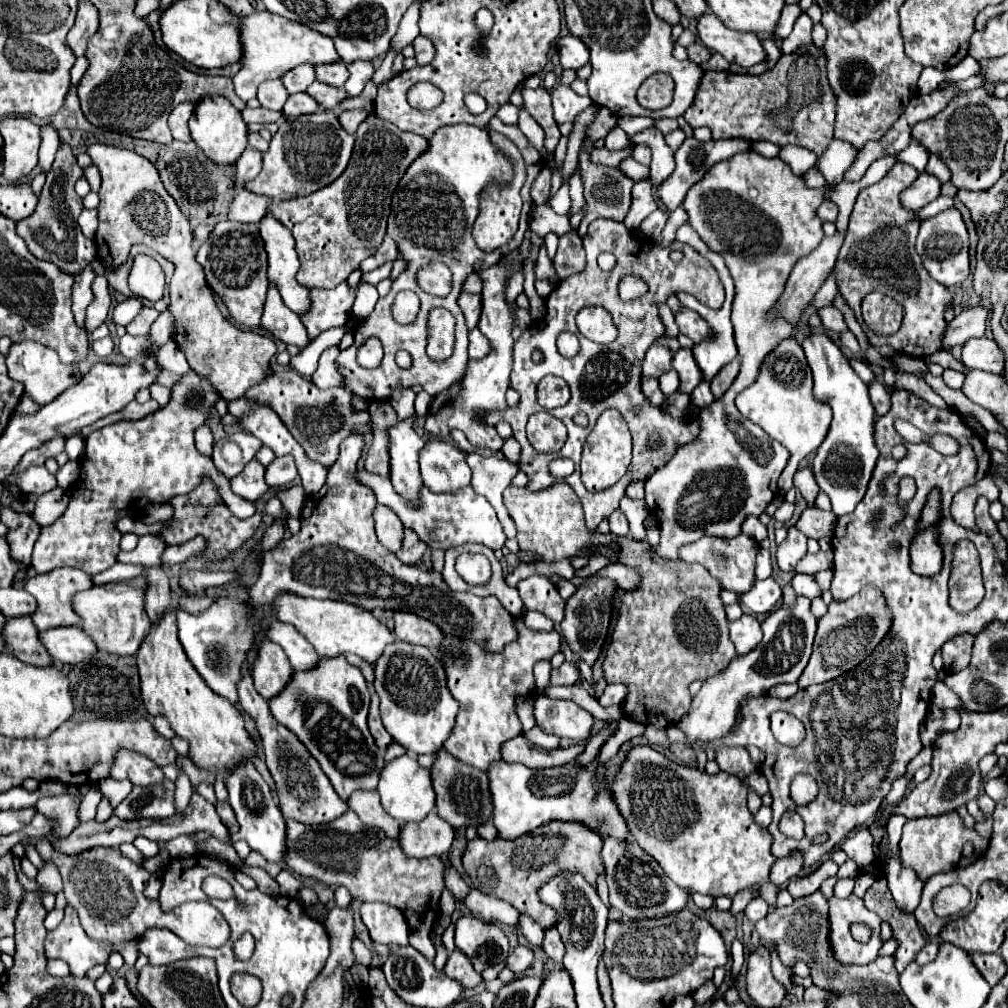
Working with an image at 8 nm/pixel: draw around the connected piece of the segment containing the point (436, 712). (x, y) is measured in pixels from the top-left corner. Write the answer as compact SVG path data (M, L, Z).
M396 641L378 659L374 673L374 689L380 695L380 717L394 741L416 755L442 749L444 741L452 735L458 701L454 701L446 689L446 675L440 659L428 647Z

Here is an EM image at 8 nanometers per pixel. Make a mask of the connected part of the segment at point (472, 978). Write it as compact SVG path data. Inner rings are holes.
M454 949L454 951L450 953L448 963L446 963L446 967L444 967L444 973L446 973L448 977L460 981L464 989L474 989L474 987L478 987L478 985L482 983L480 973L474 971L474 967L470 965L470 959L468 959L464 953L460 953L458 949Z

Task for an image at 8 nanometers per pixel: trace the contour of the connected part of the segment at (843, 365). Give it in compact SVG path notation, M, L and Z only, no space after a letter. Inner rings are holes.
M826 333L808 335L800 347L804 349L806 361L814 375L814 397L824 399L834 411L830 431L816 451L812 471L818 487L830 497L834 513L838 517L848 515L862 501L878 459L878 447L874 441L876 411L870 403L866 383L856 375L846 355Z

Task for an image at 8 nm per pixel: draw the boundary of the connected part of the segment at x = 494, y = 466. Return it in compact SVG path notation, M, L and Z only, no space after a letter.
M468 453L468 465L472 471L471 485L474 491L484 495L496 509L498 521L502 523L508 539L516 537L516 525L502 503L502 493L518 473L518 465L510 463L508 459L480 457L478 453Z

